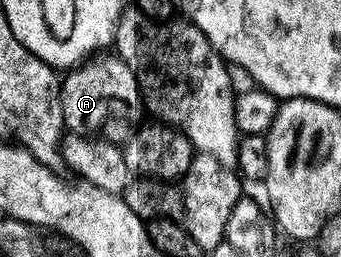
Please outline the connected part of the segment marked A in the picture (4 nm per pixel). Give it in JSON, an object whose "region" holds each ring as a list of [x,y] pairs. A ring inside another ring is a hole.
{"region":[[[98,52],[61,78],[61,107],[68,133],[96,136],[106,142],[128,142],[143,122],[141,85],[135,80],[135,72],[113,52]]]}

